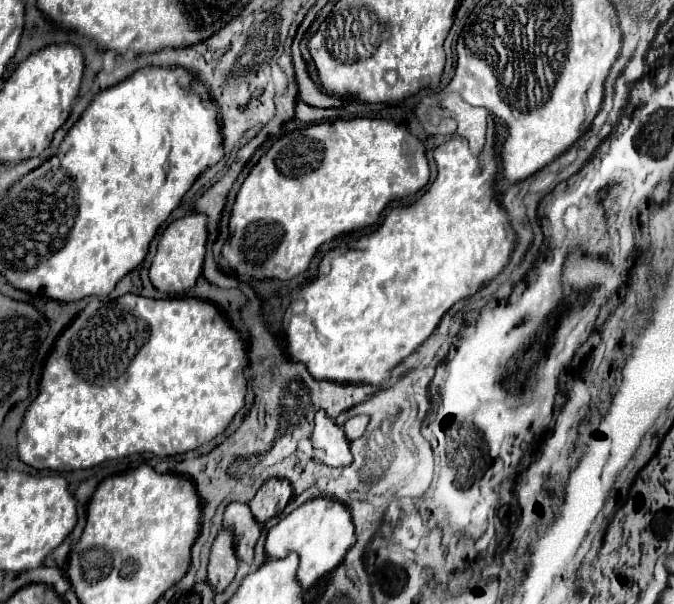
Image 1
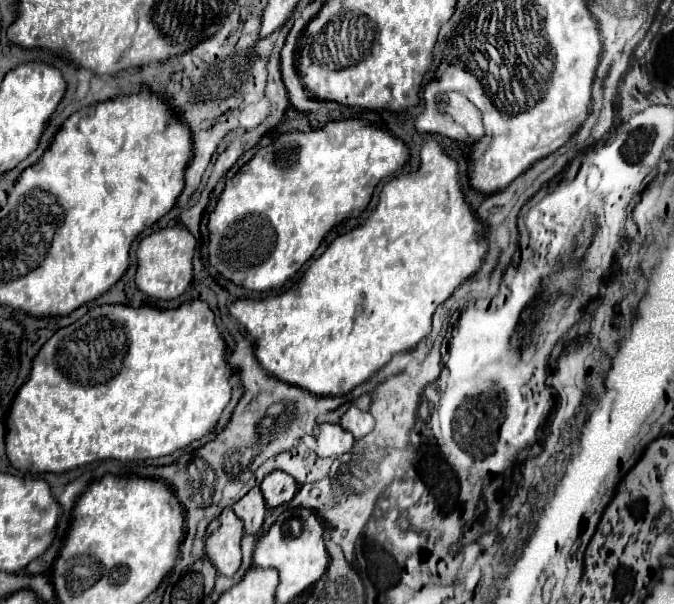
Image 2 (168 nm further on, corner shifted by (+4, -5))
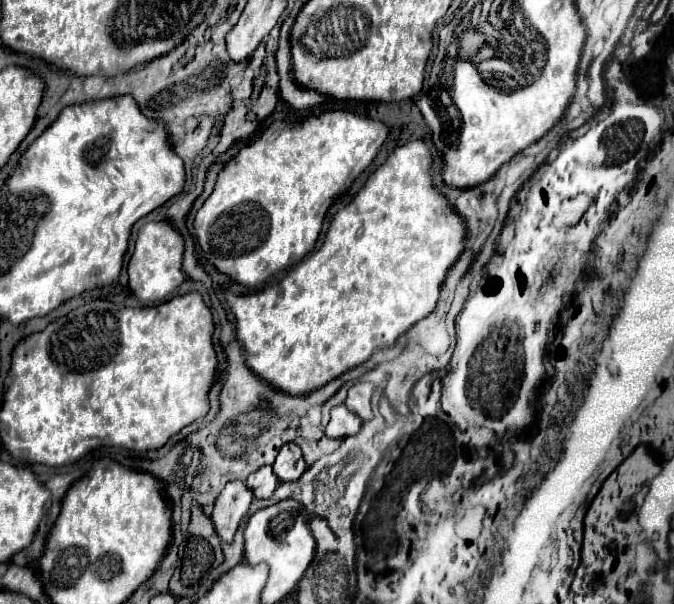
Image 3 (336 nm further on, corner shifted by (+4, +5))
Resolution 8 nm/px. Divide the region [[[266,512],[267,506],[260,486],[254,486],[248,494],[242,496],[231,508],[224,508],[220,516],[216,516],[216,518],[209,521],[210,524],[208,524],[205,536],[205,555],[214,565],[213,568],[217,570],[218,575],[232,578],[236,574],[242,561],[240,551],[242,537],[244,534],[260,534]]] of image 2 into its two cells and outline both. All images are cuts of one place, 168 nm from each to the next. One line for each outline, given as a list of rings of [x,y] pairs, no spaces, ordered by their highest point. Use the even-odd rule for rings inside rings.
[[[254,486],[232,508],[236,517],[242,520],[245,534],[260,534],[267,512],[267,506],[260,486]]]
[[[232,507],[224,508],[220,516],[209,522],[205,536],[205,555],[218,575],[232,578],[242,561],[240,542],[245,534],[243,522],[236,517]]]

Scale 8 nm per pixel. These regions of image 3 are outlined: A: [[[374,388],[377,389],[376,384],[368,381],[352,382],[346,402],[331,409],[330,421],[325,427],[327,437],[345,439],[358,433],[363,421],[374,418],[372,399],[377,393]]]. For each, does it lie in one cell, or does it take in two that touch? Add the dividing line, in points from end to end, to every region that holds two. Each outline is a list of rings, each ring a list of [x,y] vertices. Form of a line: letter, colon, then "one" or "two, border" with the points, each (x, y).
A: two, border (344, 405), (351, 408), (363, 420)

